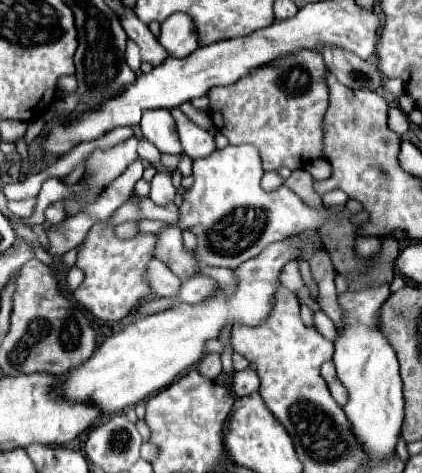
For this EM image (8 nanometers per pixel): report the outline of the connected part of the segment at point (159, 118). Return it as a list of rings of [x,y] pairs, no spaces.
[[[166,109],[145,110],[141,118],[141,130],[145,138],[159,148],[159,152],[163,154],[183,152],[177,124],[171,114],[166,114]]]

